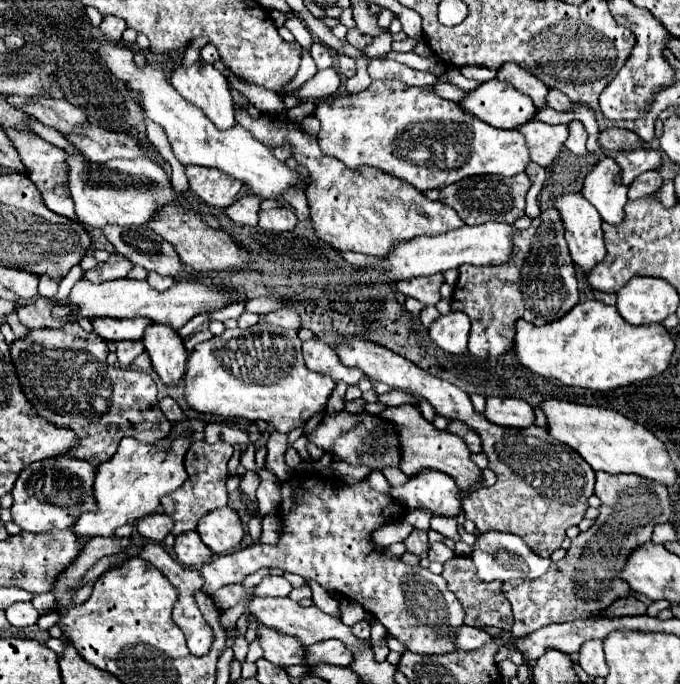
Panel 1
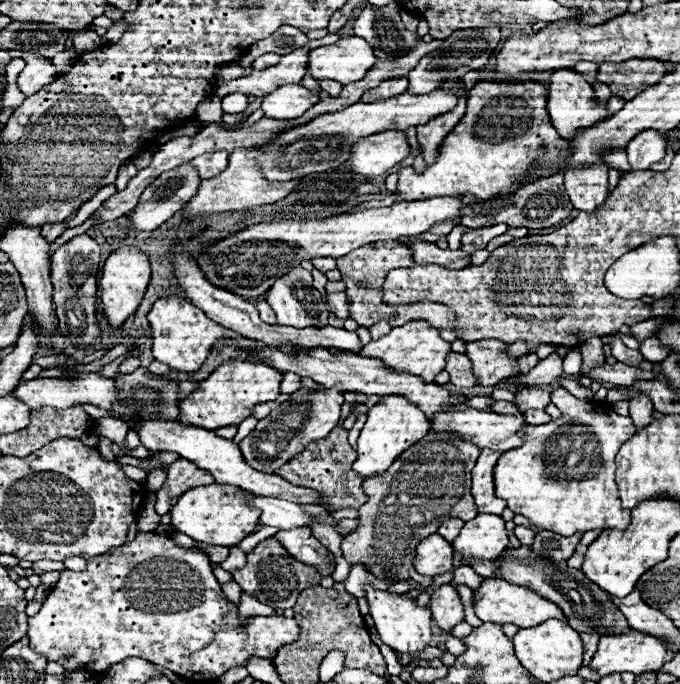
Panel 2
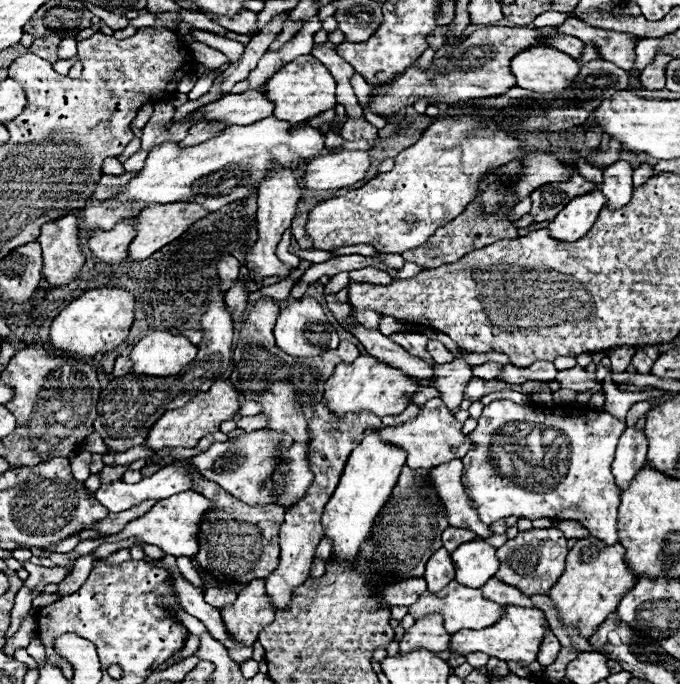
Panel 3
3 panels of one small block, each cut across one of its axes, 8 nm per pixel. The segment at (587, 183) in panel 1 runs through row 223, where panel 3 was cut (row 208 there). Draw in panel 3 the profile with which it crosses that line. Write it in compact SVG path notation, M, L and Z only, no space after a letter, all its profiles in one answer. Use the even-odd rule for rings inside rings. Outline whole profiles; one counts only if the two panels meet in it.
M618 160L616 164L604 170L604 180L600 184L602 194L606 196L606 204L610 210L620 210L630 202L632 196L632 168L628 162Z

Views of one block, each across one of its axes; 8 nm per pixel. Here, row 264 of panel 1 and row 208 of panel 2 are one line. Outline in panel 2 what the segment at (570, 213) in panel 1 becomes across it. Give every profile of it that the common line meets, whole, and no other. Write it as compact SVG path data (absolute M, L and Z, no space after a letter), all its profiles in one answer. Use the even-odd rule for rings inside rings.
M588 164L566 170L564 186L576 210L594 212L608 196L608 166Z

